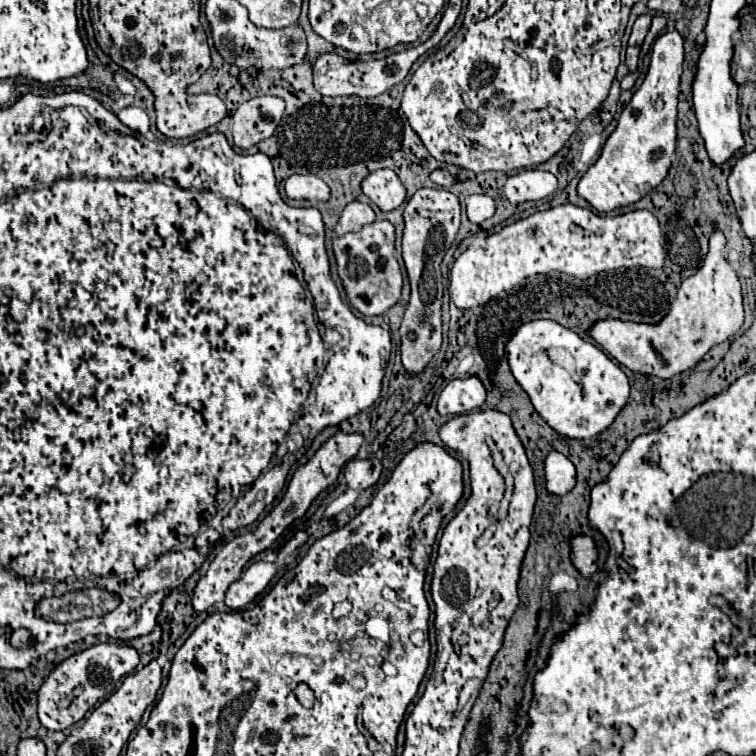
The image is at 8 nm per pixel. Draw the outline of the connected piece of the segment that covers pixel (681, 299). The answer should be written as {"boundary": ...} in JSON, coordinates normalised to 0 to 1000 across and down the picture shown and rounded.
{"boundary":[[[946,306],[940,311],[940,327],[930,345],[930,353],[914,369],[906,369],[901,374],[898,390],[890,398],[888,414],[880,419],[880,425],[872,430],[853,430],[800,422],[782,435],[782,446],[835,491],[885,501],[919,485],[943,456],[962,451],[983,430],[980,374],[970,353],[959,345],[956,321],[956,308]]]}

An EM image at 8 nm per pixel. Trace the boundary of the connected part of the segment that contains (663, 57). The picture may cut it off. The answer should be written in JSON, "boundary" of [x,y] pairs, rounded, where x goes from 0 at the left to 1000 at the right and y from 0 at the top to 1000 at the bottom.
{"boundary":[[[896,41],[877,44],[864,57],[861,86],[853,107],[824,144],[816,171],[798,192],[795,208],[769,234],[763,255],[792,282],[806,282],[843,269],[861,255],[885,229],[896,190],[896,126],[903,97],[903,52]]]}

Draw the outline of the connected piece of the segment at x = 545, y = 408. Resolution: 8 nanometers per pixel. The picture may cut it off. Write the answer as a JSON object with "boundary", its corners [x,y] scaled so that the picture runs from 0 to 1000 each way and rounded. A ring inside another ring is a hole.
{"boundary":[[[702,425],[684,435],[671,454],[673,485],[697,517],[718,557],[755,581],[779,581],[800,570],[832,525],[829,496],[792,459],[731,425]],[[731,470],[753,470],[745,480]]]}

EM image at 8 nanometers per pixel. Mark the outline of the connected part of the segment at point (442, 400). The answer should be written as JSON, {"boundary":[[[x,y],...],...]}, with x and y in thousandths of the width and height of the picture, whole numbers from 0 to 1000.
{"boundary":[[[631,499],[599,501],[583,517],[578,544],[583,549],[610,549],[634,541],[639,530],[642,530],[642,517],[639,507],[634,507]]]}

